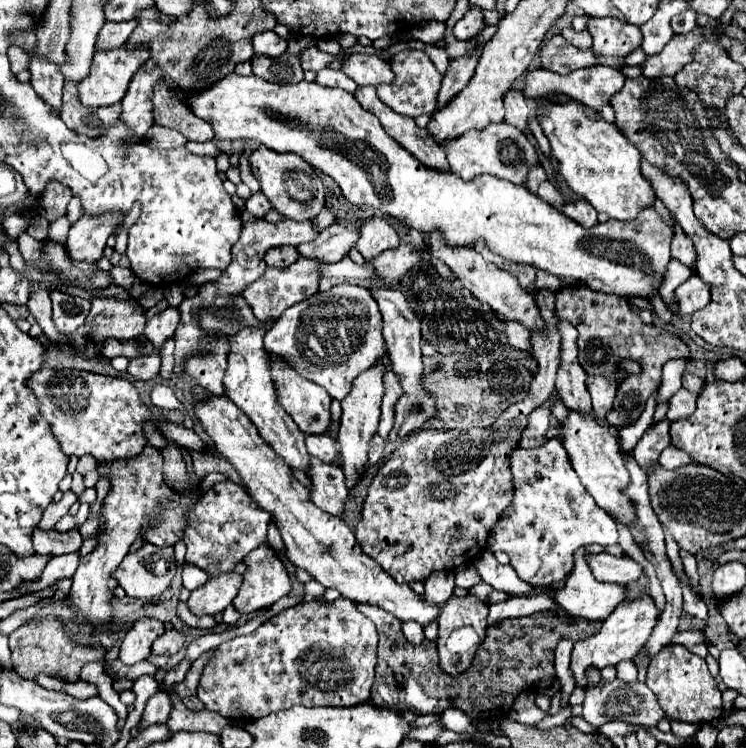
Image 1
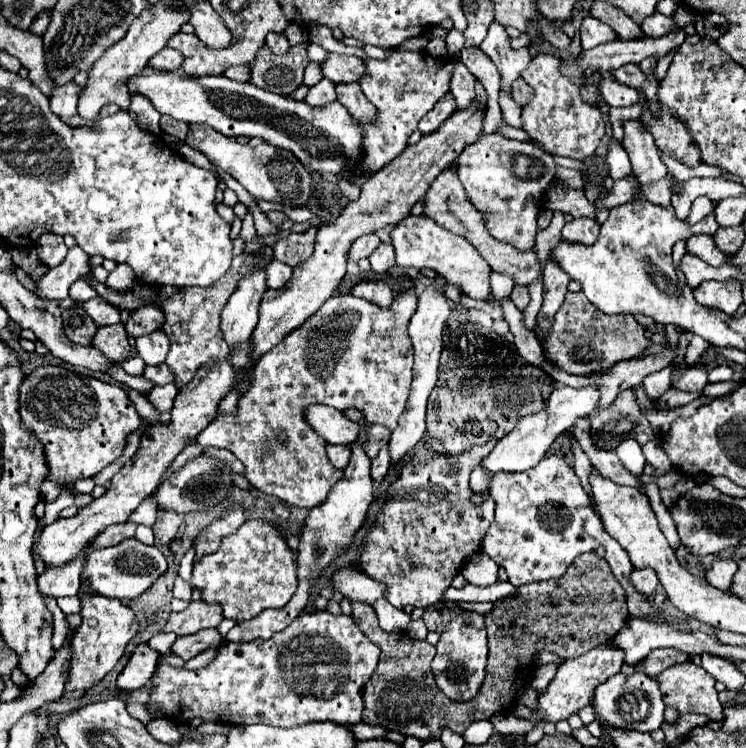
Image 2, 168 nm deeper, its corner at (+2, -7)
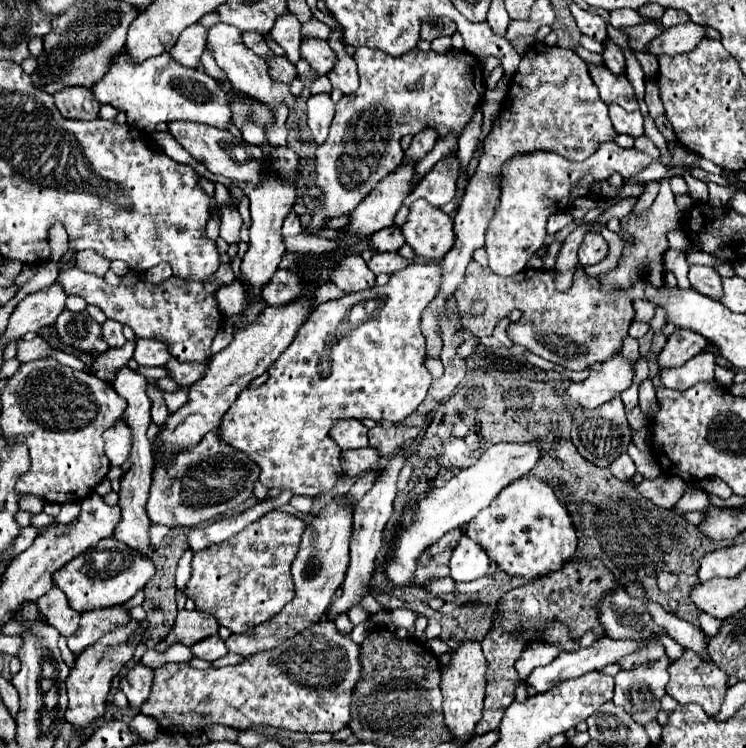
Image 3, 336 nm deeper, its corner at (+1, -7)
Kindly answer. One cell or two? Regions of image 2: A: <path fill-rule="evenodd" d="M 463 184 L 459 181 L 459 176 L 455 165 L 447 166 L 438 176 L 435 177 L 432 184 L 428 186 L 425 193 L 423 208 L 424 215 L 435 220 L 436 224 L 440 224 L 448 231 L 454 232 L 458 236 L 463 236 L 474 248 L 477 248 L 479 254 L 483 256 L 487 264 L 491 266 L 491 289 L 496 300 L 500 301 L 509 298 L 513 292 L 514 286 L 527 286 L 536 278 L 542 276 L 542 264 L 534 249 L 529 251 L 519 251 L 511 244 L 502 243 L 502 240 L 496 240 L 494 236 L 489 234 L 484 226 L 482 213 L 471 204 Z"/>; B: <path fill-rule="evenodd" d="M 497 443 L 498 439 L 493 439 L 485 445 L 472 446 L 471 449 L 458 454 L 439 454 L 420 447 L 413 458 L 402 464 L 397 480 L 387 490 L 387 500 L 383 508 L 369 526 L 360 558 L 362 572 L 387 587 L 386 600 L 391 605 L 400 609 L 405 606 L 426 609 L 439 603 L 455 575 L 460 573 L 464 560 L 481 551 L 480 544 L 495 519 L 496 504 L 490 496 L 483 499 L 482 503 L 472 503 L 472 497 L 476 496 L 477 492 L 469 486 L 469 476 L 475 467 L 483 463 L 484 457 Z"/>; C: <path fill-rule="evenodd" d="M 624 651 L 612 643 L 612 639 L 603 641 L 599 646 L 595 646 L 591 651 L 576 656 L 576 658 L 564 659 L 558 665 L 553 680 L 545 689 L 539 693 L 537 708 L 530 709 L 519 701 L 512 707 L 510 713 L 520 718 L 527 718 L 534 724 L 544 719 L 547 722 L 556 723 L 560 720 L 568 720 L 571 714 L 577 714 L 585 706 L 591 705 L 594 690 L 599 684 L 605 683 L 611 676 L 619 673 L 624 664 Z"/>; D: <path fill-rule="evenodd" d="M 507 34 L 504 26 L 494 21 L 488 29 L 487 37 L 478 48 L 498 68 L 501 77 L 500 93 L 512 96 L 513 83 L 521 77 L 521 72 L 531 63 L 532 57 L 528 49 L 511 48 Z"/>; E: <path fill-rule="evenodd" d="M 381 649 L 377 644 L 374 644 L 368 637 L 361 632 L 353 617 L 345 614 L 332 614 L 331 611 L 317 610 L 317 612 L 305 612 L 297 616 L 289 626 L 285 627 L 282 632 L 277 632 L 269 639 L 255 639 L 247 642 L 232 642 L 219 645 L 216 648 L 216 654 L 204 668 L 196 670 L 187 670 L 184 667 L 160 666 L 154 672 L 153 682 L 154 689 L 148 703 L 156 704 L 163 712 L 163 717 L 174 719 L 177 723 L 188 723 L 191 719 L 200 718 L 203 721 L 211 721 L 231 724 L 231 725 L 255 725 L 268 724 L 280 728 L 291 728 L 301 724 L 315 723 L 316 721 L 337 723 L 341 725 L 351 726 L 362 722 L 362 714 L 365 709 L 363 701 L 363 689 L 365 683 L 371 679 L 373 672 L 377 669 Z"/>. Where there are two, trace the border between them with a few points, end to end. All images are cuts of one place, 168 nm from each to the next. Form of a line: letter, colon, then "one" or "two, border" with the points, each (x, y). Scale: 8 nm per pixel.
A: two, border (492, 271), (504, 273), (516, 284)
B: one
C: one
D: one
E: one

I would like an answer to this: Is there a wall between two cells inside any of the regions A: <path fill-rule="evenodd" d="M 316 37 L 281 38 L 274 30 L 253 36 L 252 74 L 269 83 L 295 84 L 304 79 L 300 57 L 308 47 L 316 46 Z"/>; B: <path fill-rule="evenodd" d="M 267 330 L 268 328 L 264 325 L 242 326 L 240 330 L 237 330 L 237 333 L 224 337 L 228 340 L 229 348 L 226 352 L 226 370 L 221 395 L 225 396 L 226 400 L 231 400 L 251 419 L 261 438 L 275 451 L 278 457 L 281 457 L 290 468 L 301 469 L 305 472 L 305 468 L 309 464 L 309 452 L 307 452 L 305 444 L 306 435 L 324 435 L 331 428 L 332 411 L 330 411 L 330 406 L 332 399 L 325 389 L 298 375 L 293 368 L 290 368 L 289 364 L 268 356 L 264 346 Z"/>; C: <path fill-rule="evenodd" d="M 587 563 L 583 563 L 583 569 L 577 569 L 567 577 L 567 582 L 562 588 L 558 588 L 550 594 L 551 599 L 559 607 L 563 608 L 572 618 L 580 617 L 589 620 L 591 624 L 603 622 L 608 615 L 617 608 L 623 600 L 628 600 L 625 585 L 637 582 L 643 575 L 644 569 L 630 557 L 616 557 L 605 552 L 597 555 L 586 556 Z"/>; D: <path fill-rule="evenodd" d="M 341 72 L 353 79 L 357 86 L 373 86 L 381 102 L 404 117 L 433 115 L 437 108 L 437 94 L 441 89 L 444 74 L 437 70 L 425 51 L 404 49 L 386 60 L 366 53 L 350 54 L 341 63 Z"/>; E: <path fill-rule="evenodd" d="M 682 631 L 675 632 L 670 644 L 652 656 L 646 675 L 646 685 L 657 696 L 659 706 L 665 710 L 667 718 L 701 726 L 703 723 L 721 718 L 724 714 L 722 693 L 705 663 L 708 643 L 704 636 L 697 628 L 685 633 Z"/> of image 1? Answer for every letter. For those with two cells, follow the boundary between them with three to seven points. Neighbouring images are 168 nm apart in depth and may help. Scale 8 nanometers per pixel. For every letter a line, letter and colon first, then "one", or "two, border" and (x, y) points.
A: two, border (288, 40), (286, 48), (278, 56), (254, 54)
B: two, border (268, 356), (267, 362), (277, 401), (298, 428), (306, 434)
C: two, border (588, 563), (590, 571), (598, 580), (621, 583), (624, 586)
D: two, border (387, 59), (393, 77), (388, 83), (381, 83), (376, 88)
E: two, border (670, 644), (680, 644), (690, 652), (703, 658)

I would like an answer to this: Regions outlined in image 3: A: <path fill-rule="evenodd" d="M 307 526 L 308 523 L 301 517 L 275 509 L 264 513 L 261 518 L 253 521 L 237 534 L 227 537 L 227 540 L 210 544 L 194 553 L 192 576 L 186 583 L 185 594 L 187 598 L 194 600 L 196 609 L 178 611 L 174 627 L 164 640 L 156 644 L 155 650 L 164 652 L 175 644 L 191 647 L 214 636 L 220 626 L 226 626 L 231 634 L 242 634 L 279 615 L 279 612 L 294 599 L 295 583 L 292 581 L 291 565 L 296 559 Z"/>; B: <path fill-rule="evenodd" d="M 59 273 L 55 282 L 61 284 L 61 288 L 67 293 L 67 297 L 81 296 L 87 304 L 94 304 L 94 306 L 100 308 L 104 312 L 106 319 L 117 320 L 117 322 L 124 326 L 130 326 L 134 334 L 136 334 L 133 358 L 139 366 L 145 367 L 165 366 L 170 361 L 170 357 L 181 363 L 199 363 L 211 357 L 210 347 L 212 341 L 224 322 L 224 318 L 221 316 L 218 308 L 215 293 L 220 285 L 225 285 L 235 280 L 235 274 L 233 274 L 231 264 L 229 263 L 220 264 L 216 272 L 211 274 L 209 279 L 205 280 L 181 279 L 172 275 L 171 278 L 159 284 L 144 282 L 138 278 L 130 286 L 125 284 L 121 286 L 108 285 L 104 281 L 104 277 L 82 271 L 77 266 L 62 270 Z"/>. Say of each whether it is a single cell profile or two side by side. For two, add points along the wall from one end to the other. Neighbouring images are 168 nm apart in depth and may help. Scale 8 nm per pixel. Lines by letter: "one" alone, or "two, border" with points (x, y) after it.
A: two, border (196, 609), (209, 613), (220, 625)
B: two, border (136, 339), (158, 339), (171, 356)

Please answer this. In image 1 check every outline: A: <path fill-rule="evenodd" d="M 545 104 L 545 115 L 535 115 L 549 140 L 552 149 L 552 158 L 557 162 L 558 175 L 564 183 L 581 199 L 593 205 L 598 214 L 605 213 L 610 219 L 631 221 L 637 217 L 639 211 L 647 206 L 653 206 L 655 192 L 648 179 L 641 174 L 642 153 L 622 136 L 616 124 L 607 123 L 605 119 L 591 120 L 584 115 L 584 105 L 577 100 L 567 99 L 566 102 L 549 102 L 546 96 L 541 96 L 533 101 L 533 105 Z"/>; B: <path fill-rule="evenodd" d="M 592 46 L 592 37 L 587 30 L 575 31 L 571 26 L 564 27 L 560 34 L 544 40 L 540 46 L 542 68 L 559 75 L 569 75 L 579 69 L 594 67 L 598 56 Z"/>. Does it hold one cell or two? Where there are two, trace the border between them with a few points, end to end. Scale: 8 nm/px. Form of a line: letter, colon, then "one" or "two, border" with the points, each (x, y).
A: one
B: two, border (560, 34), (581, 49), (591, 48)

